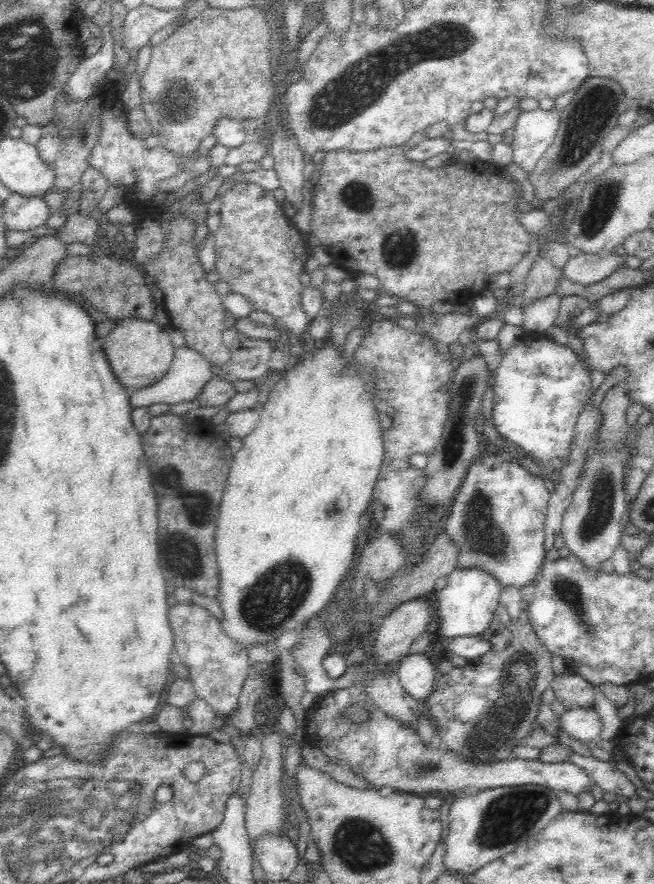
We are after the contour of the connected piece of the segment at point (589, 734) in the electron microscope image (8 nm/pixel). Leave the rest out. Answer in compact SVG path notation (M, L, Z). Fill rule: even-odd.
M571 708L562 714L560 726L571 739L581 742L599 740L603 724L600 716L592 708Z

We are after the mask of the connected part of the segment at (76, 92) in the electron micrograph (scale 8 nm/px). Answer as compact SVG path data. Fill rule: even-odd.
M110 24L104 25L104 30L101 31L104 44L100 51L90 58L82 59L66 83L65 94L69 96L70 101L76 101L76 98L85 100L84 98L93 96L103 84L106 84L106 74L113 68L114 63L114 40L110 34Z

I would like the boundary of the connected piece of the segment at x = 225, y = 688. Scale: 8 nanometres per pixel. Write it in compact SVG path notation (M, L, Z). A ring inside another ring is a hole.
M175 602L168 611L169 623L174 633L174 654L186 663L189 679L194 685L198 699L203 698L218 716L232 714L239 703L239 694L250 671L248 649L242 643L230 639L218 620L199 605Z

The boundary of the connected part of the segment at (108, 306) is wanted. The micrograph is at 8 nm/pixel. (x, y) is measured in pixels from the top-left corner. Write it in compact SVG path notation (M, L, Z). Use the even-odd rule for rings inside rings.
M113 250L96 263L82 256L68 255L58 262L51 278L55 289L80 294L94 308L112 318L153 320L159 300L152 296L153 289L148 284L145 272L132 259Z

